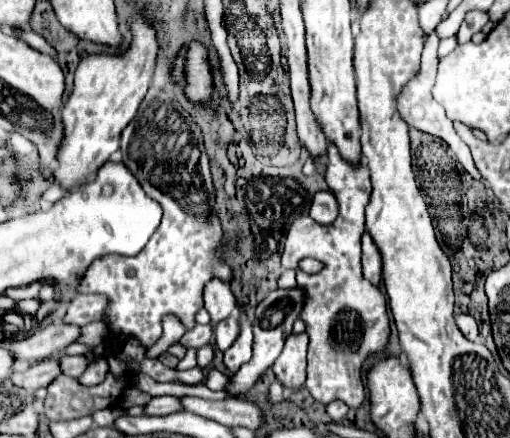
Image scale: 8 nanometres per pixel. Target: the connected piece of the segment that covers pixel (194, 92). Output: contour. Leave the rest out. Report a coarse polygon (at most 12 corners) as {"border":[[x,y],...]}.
{"border":[[192,43],[186,57],[186,95],[212,97],[206,47]]}

